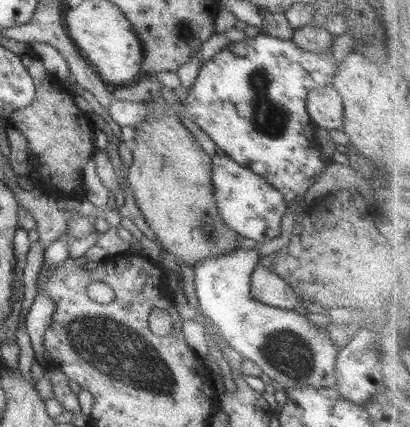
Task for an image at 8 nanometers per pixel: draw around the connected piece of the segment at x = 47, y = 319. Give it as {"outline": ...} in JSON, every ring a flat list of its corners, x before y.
{"outline":[[39,292,34,299,29,313,27,313,25,321,26,329,34,348,34,356,46,369,51,369,51,356,49,356,45,346,43,346,43,335,51,324,51,317,55,309,52,300,44,292]]}

